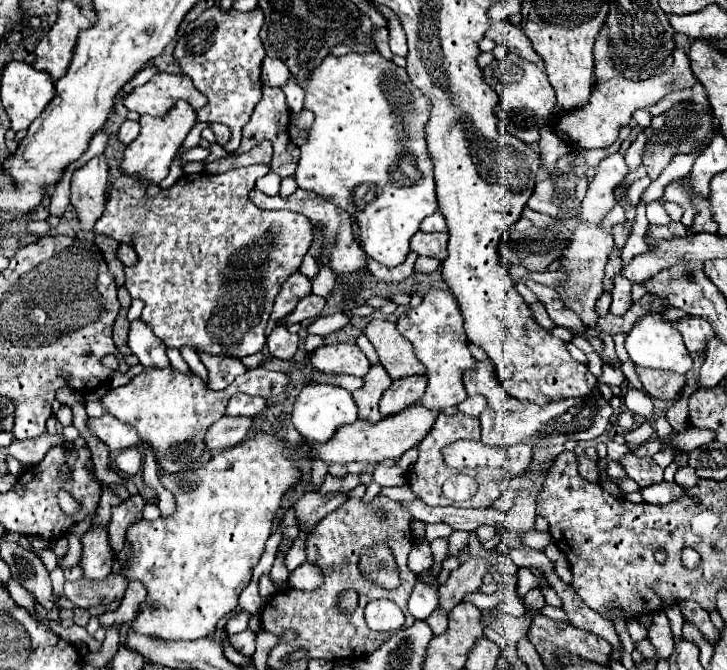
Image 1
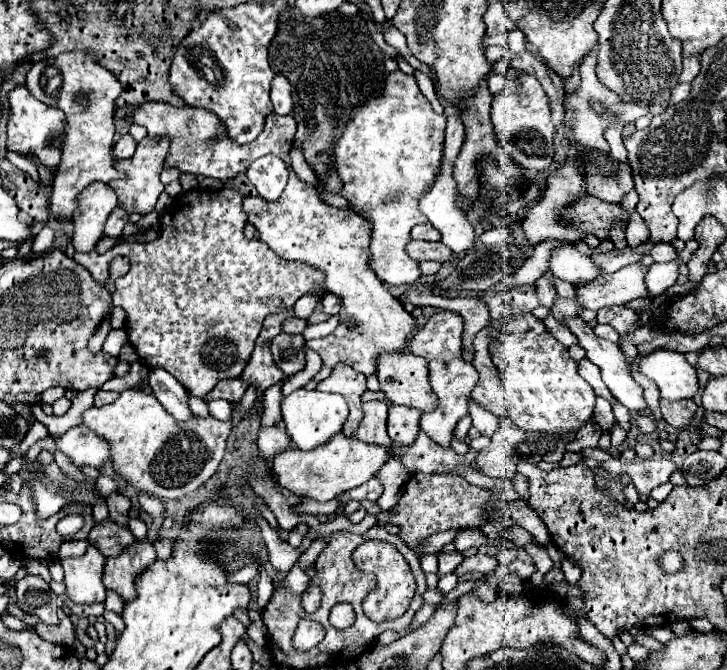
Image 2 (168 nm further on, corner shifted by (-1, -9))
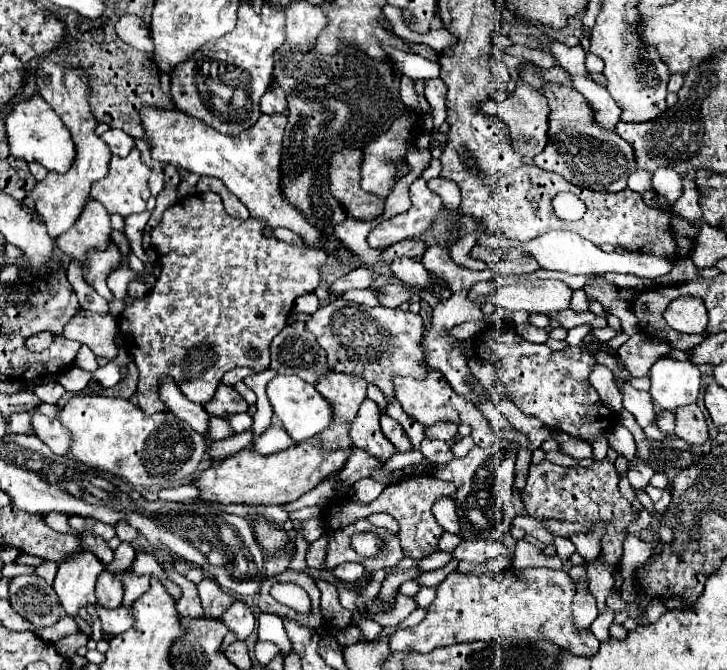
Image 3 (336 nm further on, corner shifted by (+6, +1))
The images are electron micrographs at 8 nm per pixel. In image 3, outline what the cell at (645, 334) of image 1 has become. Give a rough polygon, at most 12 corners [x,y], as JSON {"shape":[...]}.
{"shape":[[659,358],[651,396],[665,410],[697,400],[701,372]]}

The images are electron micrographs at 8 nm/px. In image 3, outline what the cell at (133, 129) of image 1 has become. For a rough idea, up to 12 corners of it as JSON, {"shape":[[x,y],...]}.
{"shape":[[117,128],[101,138],[115,156],[127,156],[135,140]]}

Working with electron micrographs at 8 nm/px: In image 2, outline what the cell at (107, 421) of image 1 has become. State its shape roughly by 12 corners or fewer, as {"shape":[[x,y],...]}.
{"shape":[[86,426],[52,436],[76,466],[100,468],[110,446]]}

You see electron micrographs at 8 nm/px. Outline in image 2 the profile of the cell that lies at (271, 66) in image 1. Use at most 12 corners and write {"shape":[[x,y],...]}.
{"shape":[[284,76],[272,82],[272,104],[280,116],[292,114],[292,90]]}

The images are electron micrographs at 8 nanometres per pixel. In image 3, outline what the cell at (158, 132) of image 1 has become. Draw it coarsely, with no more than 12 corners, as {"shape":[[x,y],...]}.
{"shape":[[139,150],[111,158],[93,200],[125,218],[147,210],[151,170]]}

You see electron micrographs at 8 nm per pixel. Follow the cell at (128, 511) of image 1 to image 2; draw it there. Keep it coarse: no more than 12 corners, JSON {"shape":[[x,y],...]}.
{"shape":[[150,542],[106,558],[104,588],[132,600],[136,576],[154,564]]}

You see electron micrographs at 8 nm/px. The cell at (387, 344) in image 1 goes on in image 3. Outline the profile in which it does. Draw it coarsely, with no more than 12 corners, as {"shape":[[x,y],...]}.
{"shape":[[425,364],[421,380],[393,376],[395,396],[423,426],[473,428],[477,446],[497,440],[485,418]]}

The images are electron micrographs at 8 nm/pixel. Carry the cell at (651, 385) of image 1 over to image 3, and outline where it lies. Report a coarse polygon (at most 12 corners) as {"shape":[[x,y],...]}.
{"shape":[[697,404],[673,410],[675,436],[705,444],[707,422]]}

